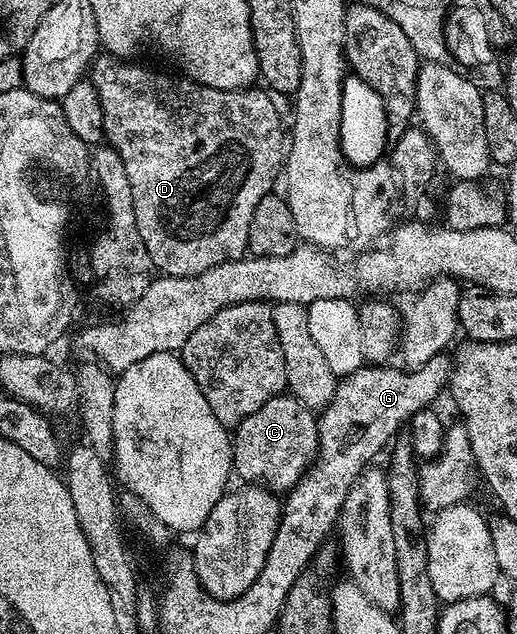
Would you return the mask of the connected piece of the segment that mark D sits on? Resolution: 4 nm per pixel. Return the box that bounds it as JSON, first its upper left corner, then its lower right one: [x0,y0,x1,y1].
[90,52,286,277]

